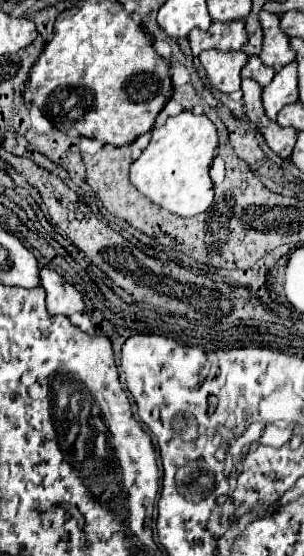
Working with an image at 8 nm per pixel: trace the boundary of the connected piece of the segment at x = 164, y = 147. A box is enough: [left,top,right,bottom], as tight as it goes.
[131,112,217,216]

